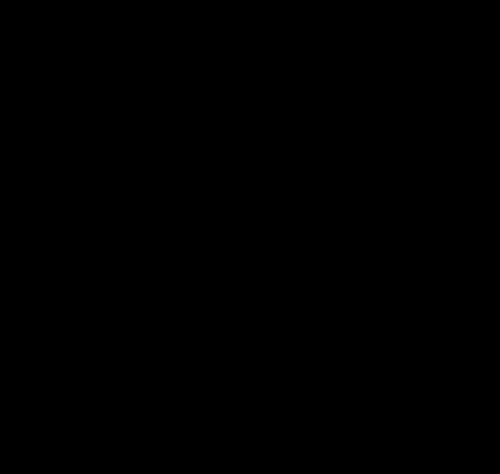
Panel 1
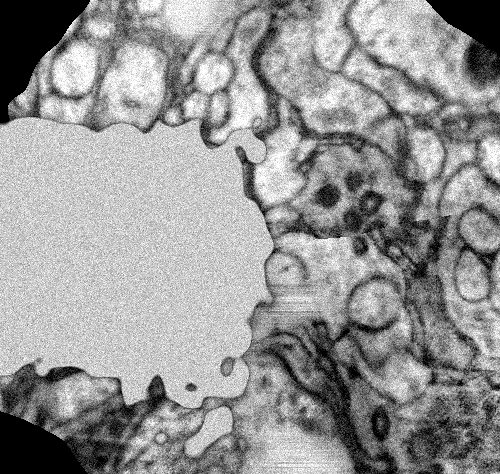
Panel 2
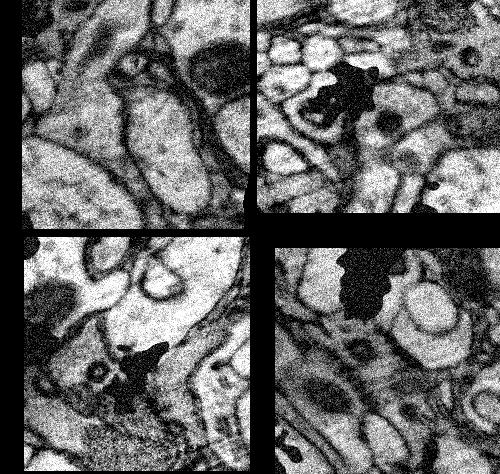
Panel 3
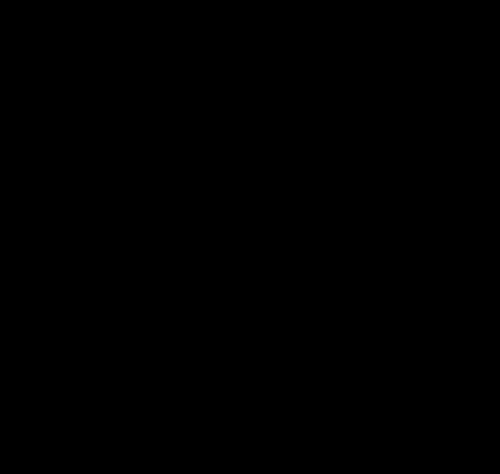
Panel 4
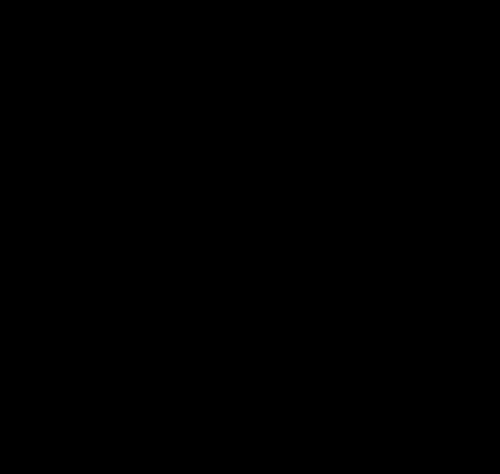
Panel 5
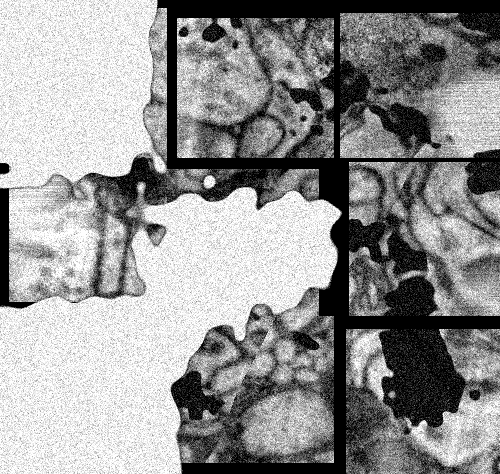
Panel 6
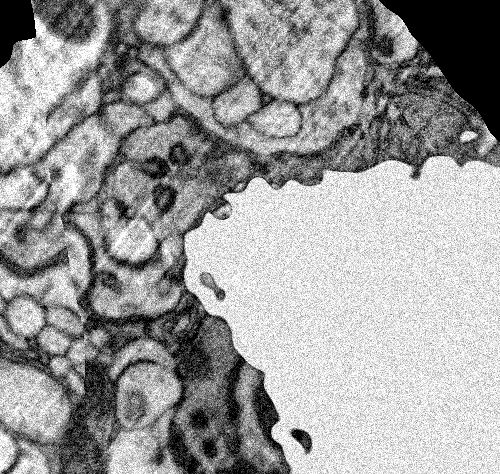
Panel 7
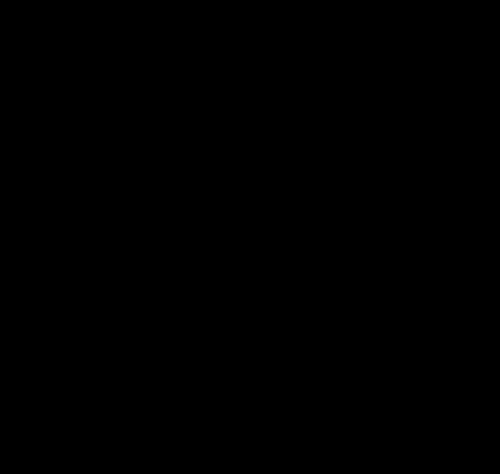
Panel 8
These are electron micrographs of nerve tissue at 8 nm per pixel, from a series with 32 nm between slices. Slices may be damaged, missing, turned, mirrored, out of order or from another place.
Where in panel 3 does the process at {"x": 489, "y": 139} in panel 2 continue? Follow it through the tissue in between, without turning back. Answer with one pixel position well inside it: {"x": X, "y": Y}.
{"x": 159, "y": 137}

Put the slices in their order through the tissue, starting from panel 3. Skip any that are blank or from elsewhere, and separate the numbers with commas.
3, 6, 7, 2

